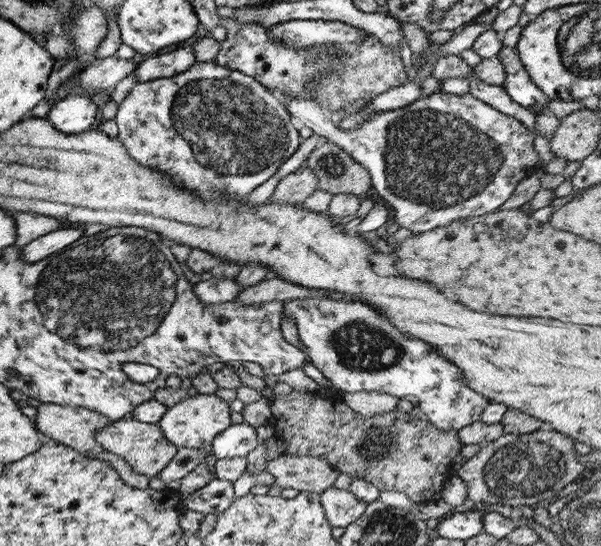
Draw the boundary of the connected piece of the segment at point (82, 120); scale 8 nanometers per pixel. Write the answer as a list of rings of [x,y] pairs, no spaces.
[[[68,95],[53,103],[45,119],[64,134],[75,135],[91,128],[97,106],[86,96]]]

